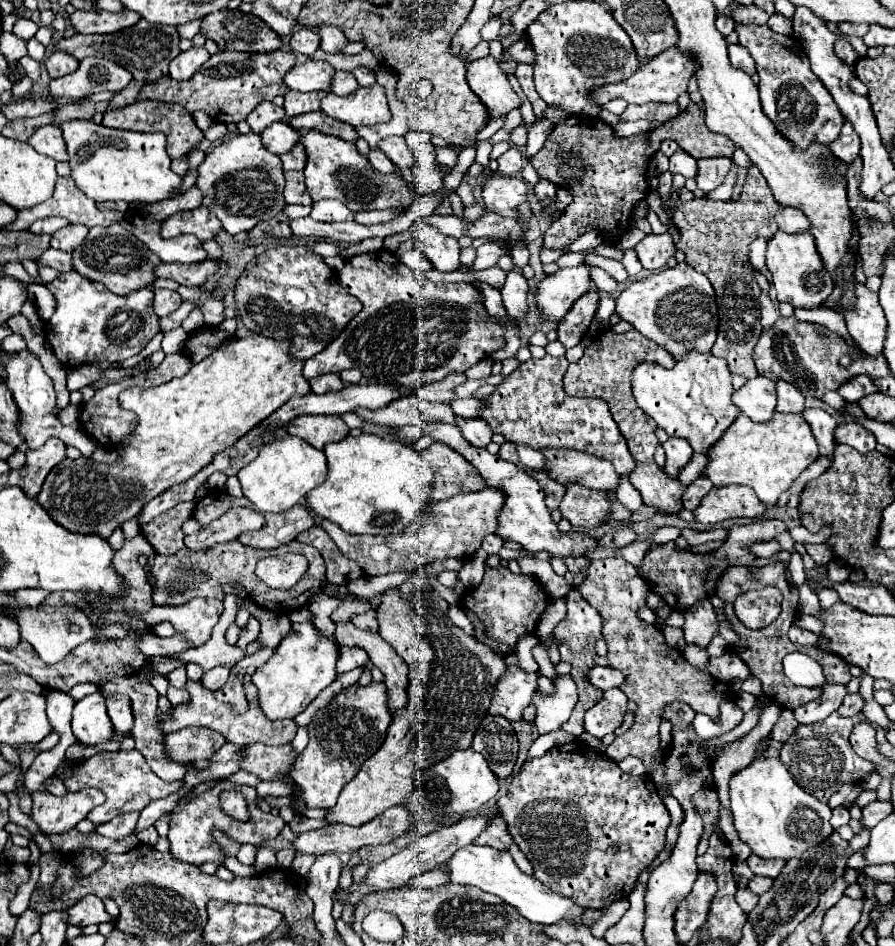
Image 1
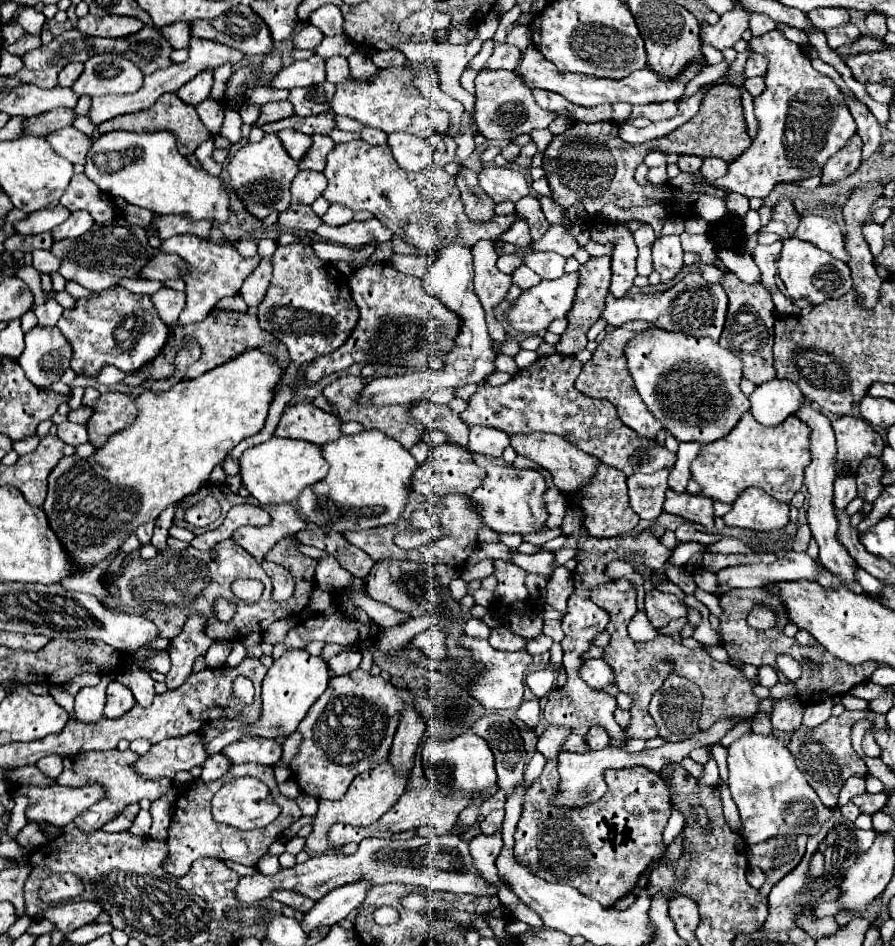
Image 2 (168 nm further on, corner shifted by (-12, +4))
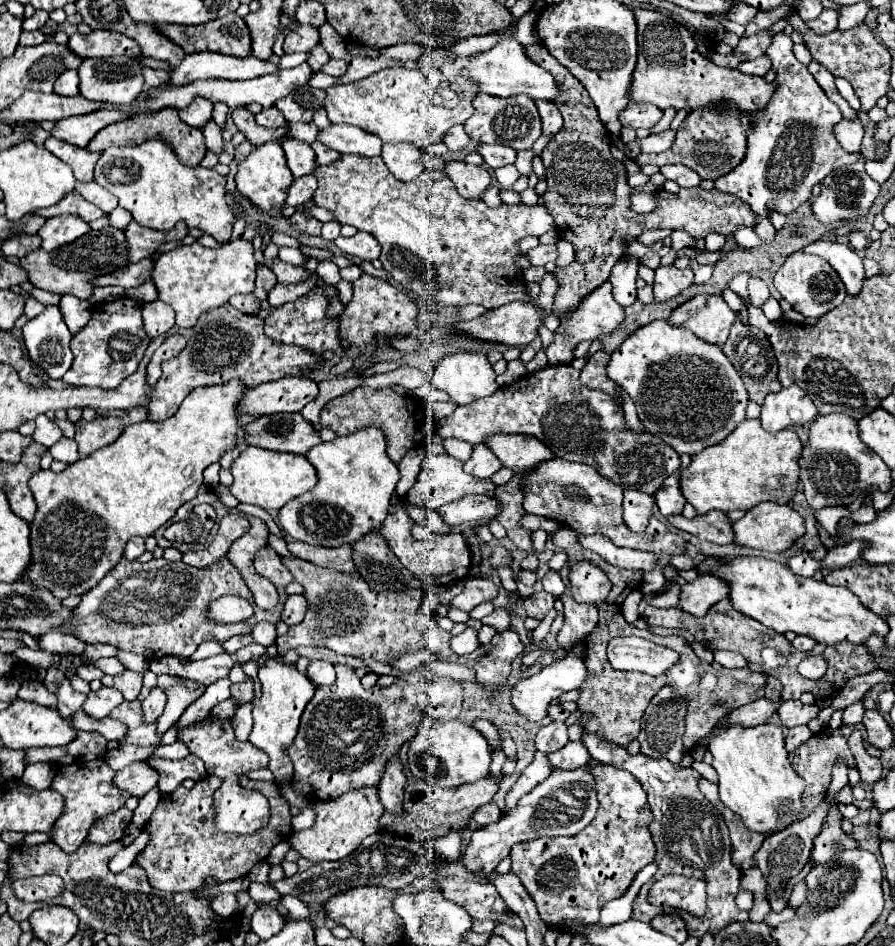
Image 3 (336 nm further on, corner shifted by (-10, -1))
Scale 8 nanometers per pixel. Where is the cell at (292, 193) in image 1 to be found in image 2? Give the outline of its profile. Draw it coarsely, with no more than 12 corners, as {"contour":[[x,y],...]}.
{"contour":[[299,171],[291,201],[311,205],[327,187],[323,173]]}

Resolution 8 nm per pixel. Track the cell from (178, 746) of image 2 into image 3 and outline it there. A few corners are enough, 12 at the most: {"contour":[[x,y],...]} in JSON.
{"contour":[[133,762],[113,782],[141,798],[157,786],[159,772],[149,762]]}

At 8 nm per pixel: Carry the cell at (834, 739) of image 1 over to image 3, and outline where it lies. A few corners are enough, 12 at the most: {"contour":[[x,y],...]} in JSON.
{"contour":[[841,728],[813,734],[791,765],[807,782],[803,812],[825,798],[833,764],[855,768]]}

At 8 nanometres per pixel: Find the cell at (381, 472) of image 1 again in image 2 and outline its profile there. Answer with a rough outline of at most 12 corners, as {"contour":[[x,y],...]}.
{"contour":[[377,429],[323,445],[297,509],[335,533],[389,525],[415,459]]}

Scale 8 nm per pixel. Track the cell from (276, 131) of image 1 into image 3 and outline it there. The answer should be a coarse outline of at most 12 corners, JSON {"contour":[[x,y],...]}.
{"contour":[[297,138],[281,142],[295,178],[313,174],[315,152]]}

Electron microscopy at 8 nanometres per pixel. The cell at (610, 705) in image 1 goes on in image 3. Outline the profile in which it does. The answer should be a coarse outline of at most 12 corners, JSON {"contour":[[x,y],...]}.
{"contour":[[581,740],[567,742],[549,754],[553,768],[585,764],[589,756]]}

